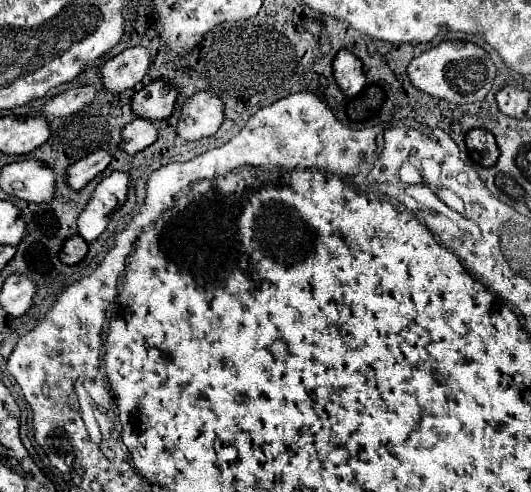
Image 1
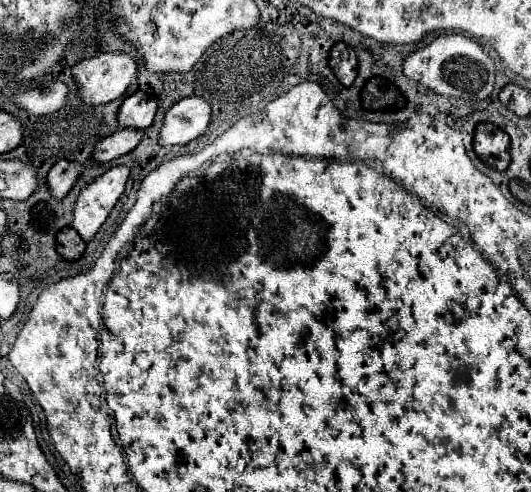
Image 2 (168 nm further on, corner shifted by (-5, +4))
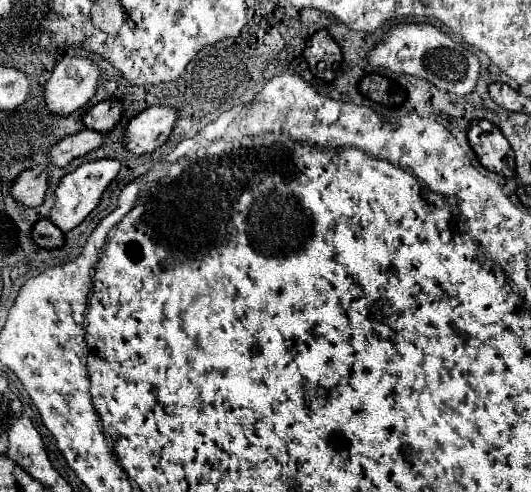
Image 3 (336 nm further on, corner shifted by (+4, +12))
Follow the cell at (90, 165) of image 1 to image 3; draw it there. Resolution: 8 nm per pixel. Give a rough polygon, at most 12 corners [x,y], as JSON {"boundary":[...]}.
{"boundary":[[25,170],[13,180],[11,196],[27,208],[43,202],[47,170]]}

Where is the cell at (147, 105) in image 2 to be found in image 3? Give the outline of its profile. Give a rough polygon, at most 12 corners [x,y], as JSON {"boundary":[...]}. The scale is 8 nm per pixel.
{"boundary":[[105,100],[85,108],[85,128],[107,134],[123,104]]}

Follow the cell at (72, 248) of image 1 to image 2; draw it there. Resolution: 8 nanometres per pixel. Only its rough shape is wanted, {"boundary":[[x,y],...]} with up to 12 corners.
{"boundary":[[74,228],[56,236],[56,248],[64,260],[78,260],[86,242]]}

